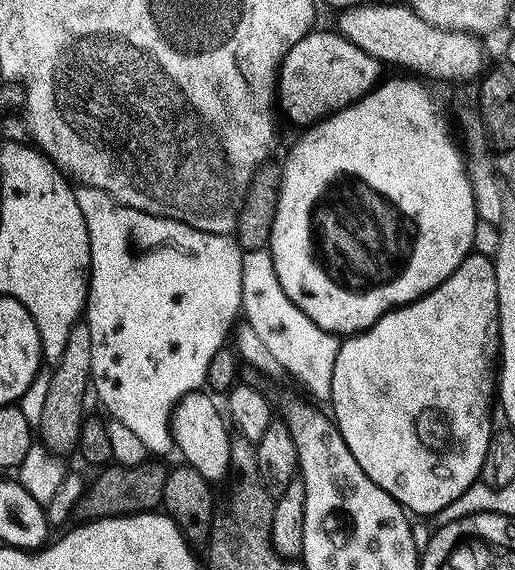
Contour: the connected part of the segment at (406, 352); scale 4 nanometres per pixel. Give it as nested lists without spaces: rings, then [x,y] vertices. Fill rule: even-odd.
[[[470,253],[466,255],[465,260],[452,271],[446,279],[428,291],[425,295],[421,295],[418,299],[414,299],[412,303],[406,303],[403,307],[395,307],[386,313],[381,319],[374,321],[366,331],[358,331],[346,338],[341,344],[339,353],[335,357],[335,373],[331,377],[331,400],[332,418],[335,420],[339,433],[343,437],[343,441],[347,441],[347,449],[351,449],[351,453],[355,457],[355,461],[359,461],[359,469],[363,469],[363,473],[367,473],[367,477],[371,477],[371,481],[375,481],[375,485],[379,485],[379,489],[386,491],[396,503],[401,504],[406,512],[417,515],[436,516],[437,512],[442,511],[447,505],[451,505],[451,501],[455,501],[455,497],[459,497],[459,493],[463,493],[473,483],[478,482],[481,474],[481,466],[483,465],[483,457],[487,457],[487,445],[491,441],[495,430],[493,424],[493,407],[495,411],[495,364],[499,359],[499,344],[497,342],[497,294],[495,293],[495,269],[493,268],[493,260],[488,254],[477,255],[478,253]]]

